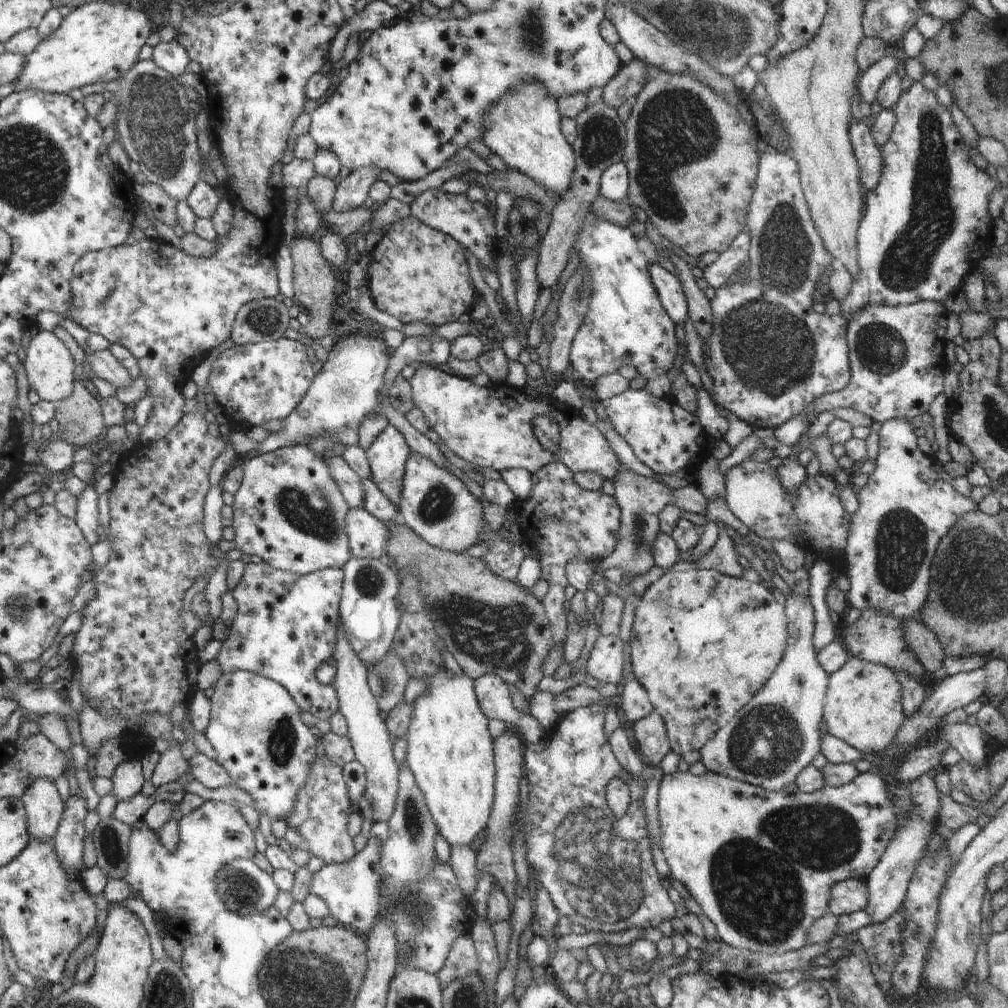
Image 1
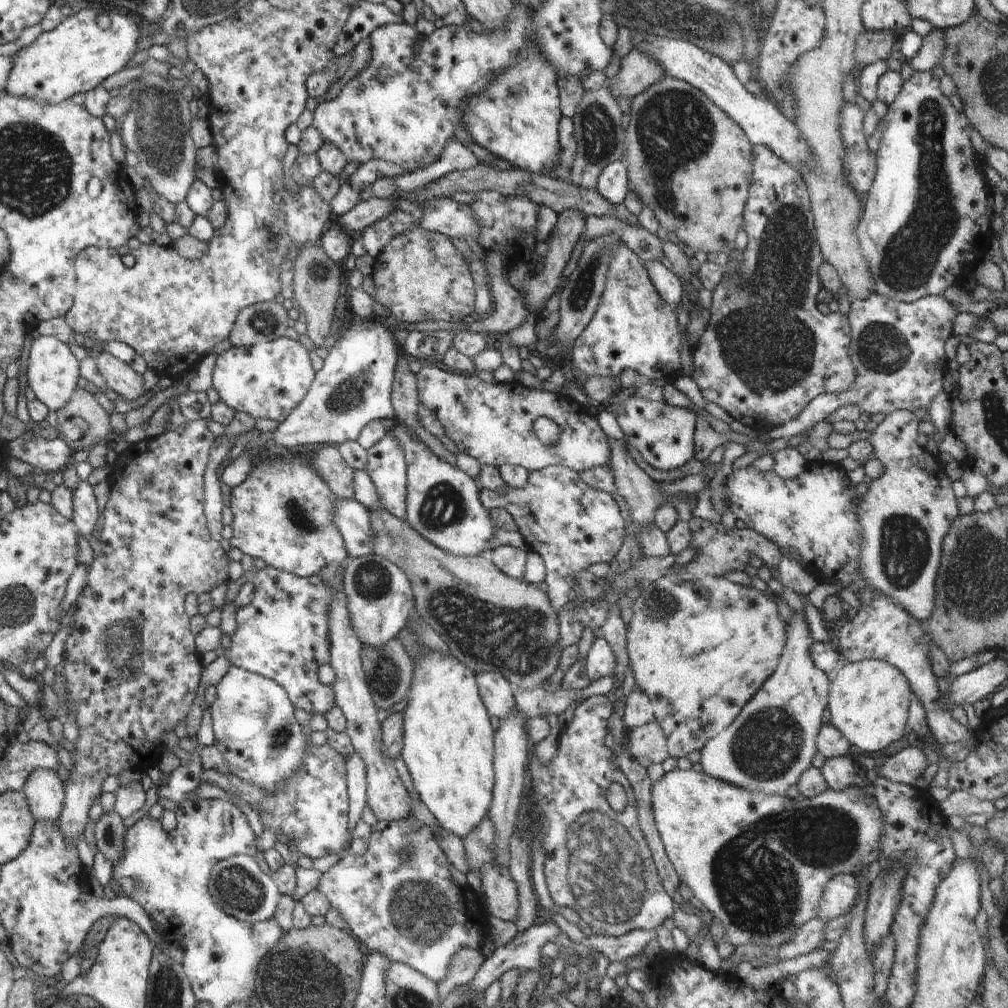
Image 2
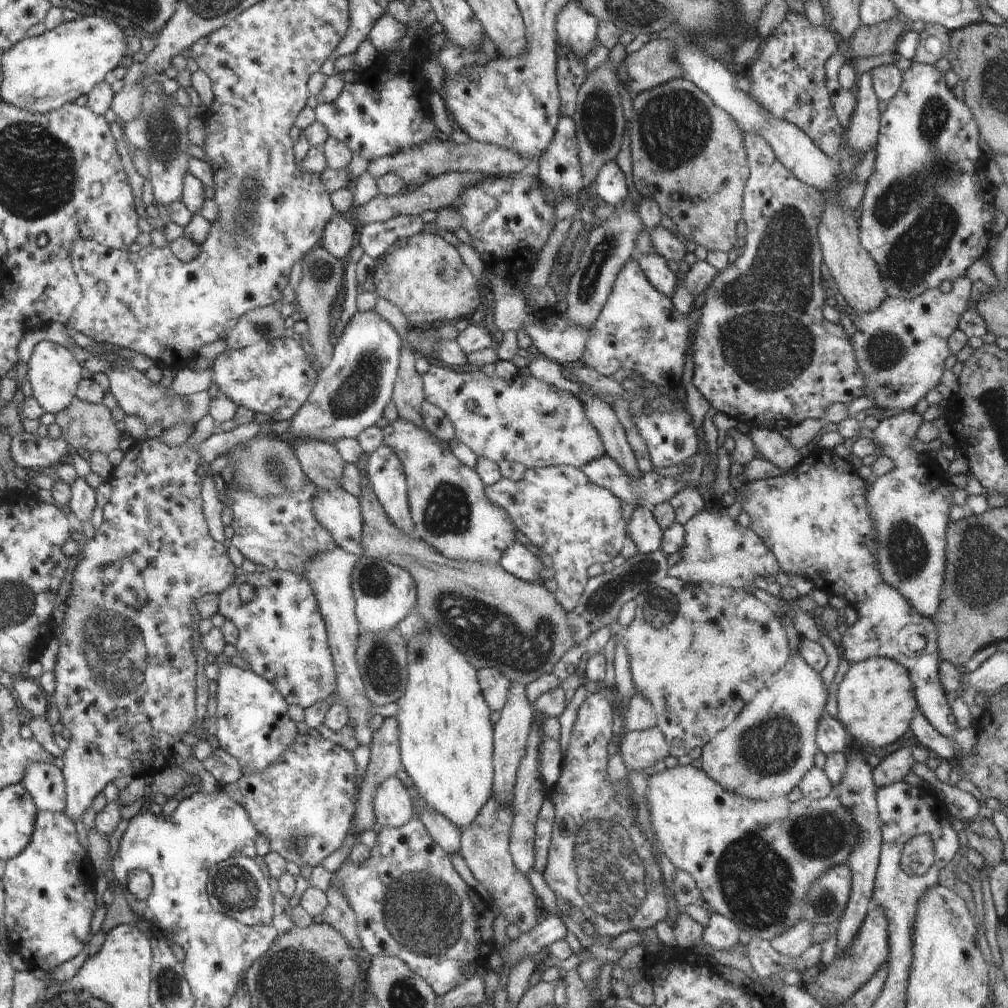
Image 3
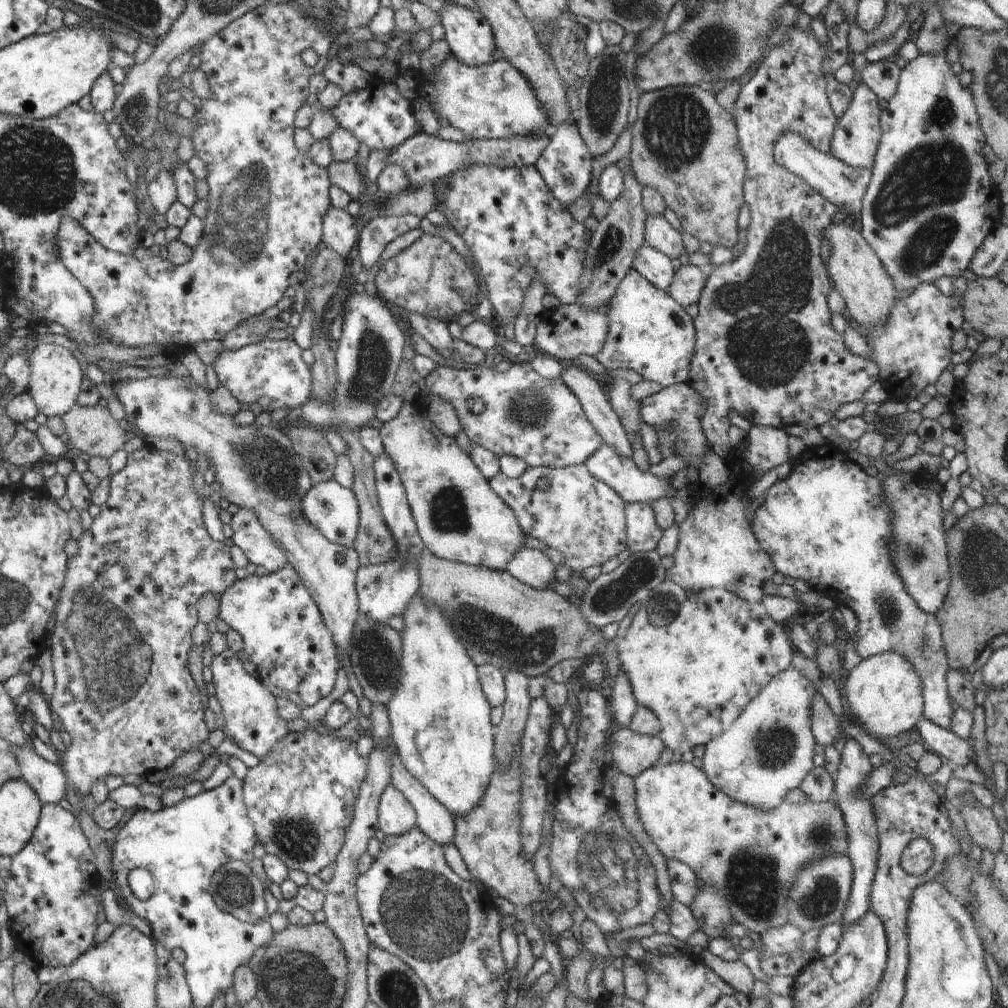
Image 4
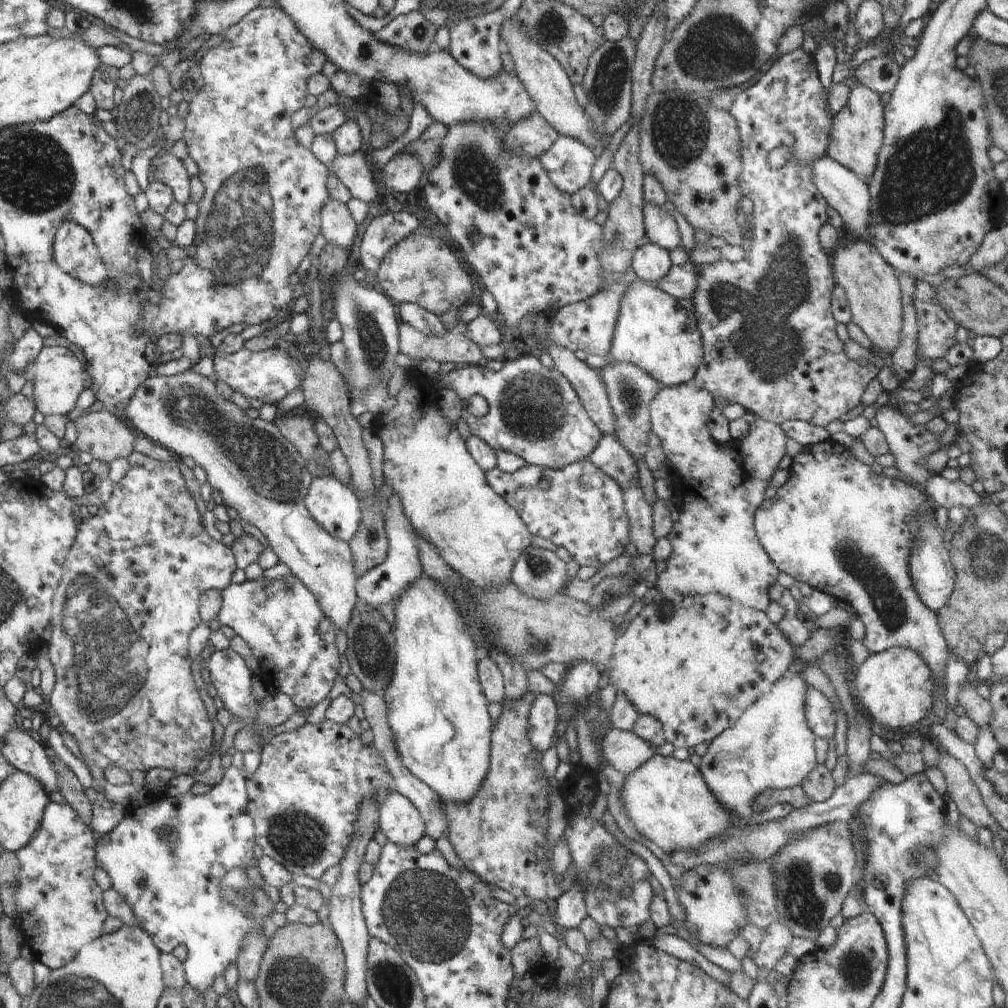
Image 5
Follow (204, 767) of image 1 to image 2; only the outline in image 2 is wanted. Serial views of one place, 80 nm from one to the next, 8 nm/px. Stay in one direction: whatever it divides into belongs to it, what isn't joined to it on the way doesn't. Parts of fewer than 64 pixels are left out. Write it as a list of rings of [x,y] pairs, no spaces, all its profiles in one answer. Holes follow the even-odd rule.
[[[328,743],[324,745],[310,744],[305,748],[301,765],[293,775],[285,780],[281,789],[272,794],[253,782],[242,780],[236,776],[223,776],[215,770],[200,773],[201,783],[209,782],[226,792],[234,792],[246,800],[260,816],[264,830],[278,832],[277,841],[288,846],[294,843],[298,854],[308,856],[312,860],[338,854],[346,848],[348,838],[348,802],[347,793],[347,760],[336,752]]]

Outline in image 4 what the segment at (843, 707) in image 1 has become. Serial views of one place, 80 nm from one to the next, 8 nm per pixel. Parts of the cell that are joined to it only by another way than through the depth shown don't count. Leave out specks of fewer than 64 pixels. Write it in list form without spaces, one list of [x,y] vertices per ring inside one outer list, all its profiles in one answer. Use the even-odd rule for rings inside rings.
[[[890,651],[865,659],[850,670],[842,689],[842,700],[848,716],[854,716],[877,740],[914,729],[924,717],[923,684],[914,665],[901,654]]]

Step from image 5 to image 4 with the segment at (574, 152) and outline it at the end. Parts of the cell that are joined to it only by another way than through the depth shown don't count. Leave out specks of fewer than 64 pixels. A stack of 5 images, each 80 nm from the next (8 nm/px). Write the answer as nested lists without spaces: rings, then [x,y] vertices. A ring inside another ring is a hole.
[[[562,123],[558,128],[551,129],[550,135],[548,146],[534,165],[550,192],[568,209],[569,205],[578,200],[591,183],[593,158],[576,124]]]

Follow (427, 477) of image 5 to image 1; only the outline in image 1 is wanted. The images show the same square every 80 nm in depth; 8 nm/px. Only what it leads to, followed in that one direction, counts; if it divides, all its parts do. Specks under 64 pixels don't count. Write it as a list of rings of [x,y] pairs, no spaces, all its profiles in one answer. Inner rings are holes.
[[[409,451],[405,464],[403,489],[398,510],[406,523],[420,538],[436,548],[463,553],[476,546],[483,536],[484,514],[479,501],[464,482],[426,456]]]

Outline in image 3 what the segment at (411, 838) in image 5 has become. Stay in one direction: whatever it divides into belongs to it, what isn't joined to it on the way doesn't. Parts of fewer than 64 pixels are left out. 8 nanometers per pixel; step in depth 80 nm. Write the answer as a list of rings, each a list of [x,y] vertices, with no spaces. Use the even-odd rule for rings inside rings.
[[[396,776],[379,783],[373,805],[377,822],[384,827],[397,829],[416,818],[412,799]]]

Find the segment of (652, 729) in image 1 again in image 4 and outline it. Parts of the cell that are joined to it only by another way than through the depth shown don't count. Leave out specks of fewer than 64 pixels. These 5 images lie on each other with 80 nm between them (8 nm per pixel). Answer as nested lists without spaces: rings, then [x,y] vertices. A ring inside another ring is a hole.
[[[617,727],[609,736],[608,742],[612,764],[630,778],[658,764],[663,746],[660,736],[641,735],[630,728]]]

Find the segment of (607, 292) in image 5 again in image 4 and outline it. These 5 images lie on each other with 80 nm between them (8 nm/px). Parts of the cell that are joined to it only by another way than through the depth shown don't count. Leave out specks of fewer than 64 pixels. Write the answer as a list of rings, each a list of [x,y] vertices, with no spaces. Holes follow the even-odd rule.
[[[578,303],[557,306],[552,311],[543,311],[540,322],[537,324],[535,345],[543,353],[559,361],[575,360],[580,354],[596,356],[605,347],[608,334],[607,306],[600,305],[598,308],[589,309]]]

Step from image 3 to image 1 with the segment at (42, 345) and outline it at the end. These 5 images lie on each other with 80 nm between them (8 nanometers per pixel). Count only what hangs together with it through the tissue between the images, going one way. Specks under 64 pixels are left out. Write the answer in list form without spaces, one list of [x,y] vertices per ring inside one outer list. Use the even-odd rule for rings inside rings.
[[[36,330],[28,346],[24,366],[30,389],[34,390],[42,401],[57,403],[72,394],[75,381],[74,358],[62,340],[52,331]]]

